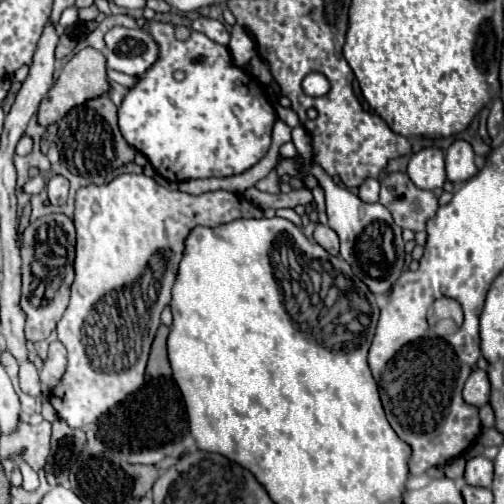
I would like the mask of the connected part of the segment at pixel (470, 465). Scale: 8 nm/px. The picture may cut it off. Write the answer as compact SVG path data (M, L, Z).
M483 455L473 457L467 461L465 481L475 487L491 487L493 481L493 461L485 459Z

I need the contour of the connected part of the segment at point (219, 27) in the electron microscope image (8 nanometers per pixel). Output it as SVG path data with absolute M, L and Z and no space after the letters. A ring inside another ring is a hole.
M199 17L199 19L195 19L195 21L191 23L191 29L205 33L211 41L215 41L215 43L219 43L219 45L227 45L227 41L229 41L229 37L231 37L229 31L223 27L223 23L215 21L215 19L209 19L209 17Z

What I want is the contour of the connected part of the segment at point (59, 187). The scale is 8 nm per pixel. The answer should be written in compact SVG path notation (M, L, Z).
M51 177L47 179L47 191L53 195L53 205L63 205L69 191L69 181L65 177Z

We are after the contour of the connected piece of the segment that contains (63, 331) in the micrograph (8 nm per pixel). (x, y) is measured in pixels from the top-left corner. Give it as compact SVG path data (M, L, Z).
M135 173L119 175L117 179L101 187L89 185L77 191L73 215L77 229L75 281L71 285L69 307L63 319L57 323L59 341L67 349L67 367L51 395L51 405L55 407L57 415L63 421L67 421L69 427L81 429L87 423L95 423L101 415L105 415L109 409L113 409L127 395L131 395L143 385L149 349L161 323L159 315L171 303L171 289L175 285L179 263L185 253L185 239L191 233L191 229L195 229L197 225L219 227L235 219L251 217L261 219L263 211L235 193L211 191L193 197L181 191L169 191L157 185L151 177Z

